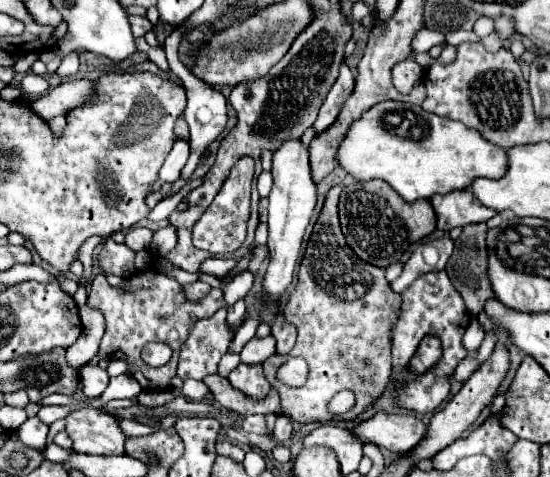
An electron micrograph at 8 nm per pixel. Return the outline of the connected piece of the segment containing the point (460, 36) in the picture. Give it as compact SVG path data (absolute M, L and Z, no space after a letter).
M454 30L446 34L446 44L450 46L458 46L462 42L478 42L480 38L474 32L464 32L464 30Z

